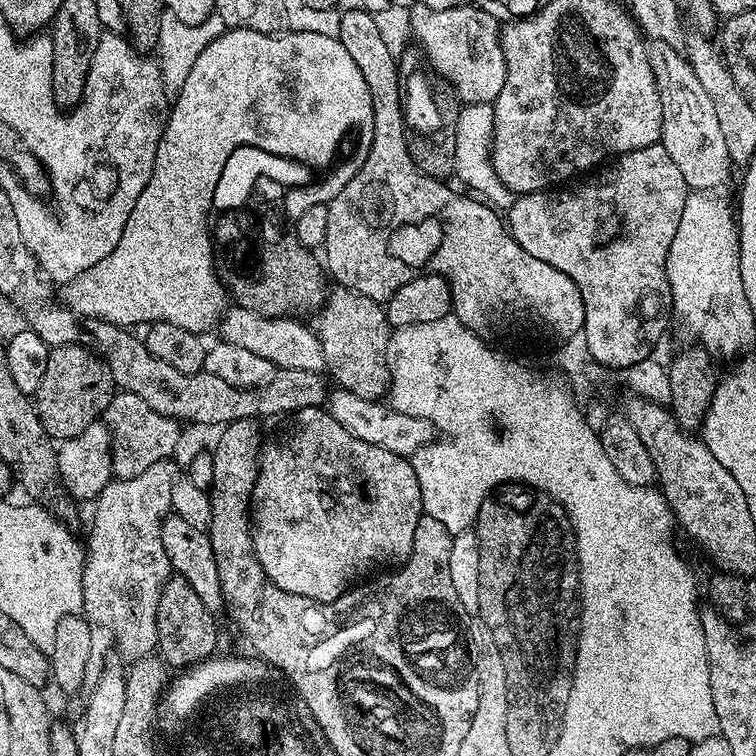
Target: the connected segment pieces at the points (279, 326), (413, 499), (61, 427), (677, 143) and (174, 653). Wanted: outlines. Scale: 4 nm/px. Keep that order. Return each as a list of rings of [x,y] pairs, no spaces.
[[[232,306],[221,316],[218,325],[219,339],[225,344],[246,346],[246,350],[266,358],[276,368],[294,370],[314,370],[320,372],[325,367],[320,339],[307,323],[299,324],[292,316],[263,317],[254,310]]]
[[[327,407],[303,408],[294,413],[291,420],[292,425],[277,440],[272,440],[269,444],[267,441],[260,449],[260,473],[256,479],[256,488],[252,492],[250,509],[253,550],[262,570],[268,575],[268,582],[290,594],[302,594],[311,600],[329,604],[339,600],[353,587],[361,579],[360,572],[367,568],[380,568],[383,564],[399,566],[407,560],[414,546],[414,530],[418,526],[418,518],[424,512],[422,490],[418,486],[418,474],[414,474],[414,466],[409,457],[390,454],[390,450],[382,450],[382,446],[359,440],[344,429],[342,422],[338,422],[328,413]]]
[[[83,343],[55,345],[48,353],[46,375],[34,397],[38,418],[56,442],[74,438],[86,426],[97,423],[118,391],[108,365],[91,347],[84,347]]]
[[[653,43],[648,60],[652,64],[652,73],[662,102],[660,143],[666,154],[670,154],[672,161],[677,164],[689,189],[697,192],[720,190],[728,180],[728,171],[733,171],[734,165],[728,156],[726,142],[722,139],[722,129],[714,106],[702,82],[698,82],[698,74],[694,74],[687,55],[668,44]]]
[[[169,575],[166,586],[162,590],[162,598],[158,598],[158,645],[159,655],[172,670],[185,670],[194,664],[201,663],[217,651],[216,648],[217,617],[206,606],[202,606],[202,598],[194,592],[194,586],[182,576]]]

